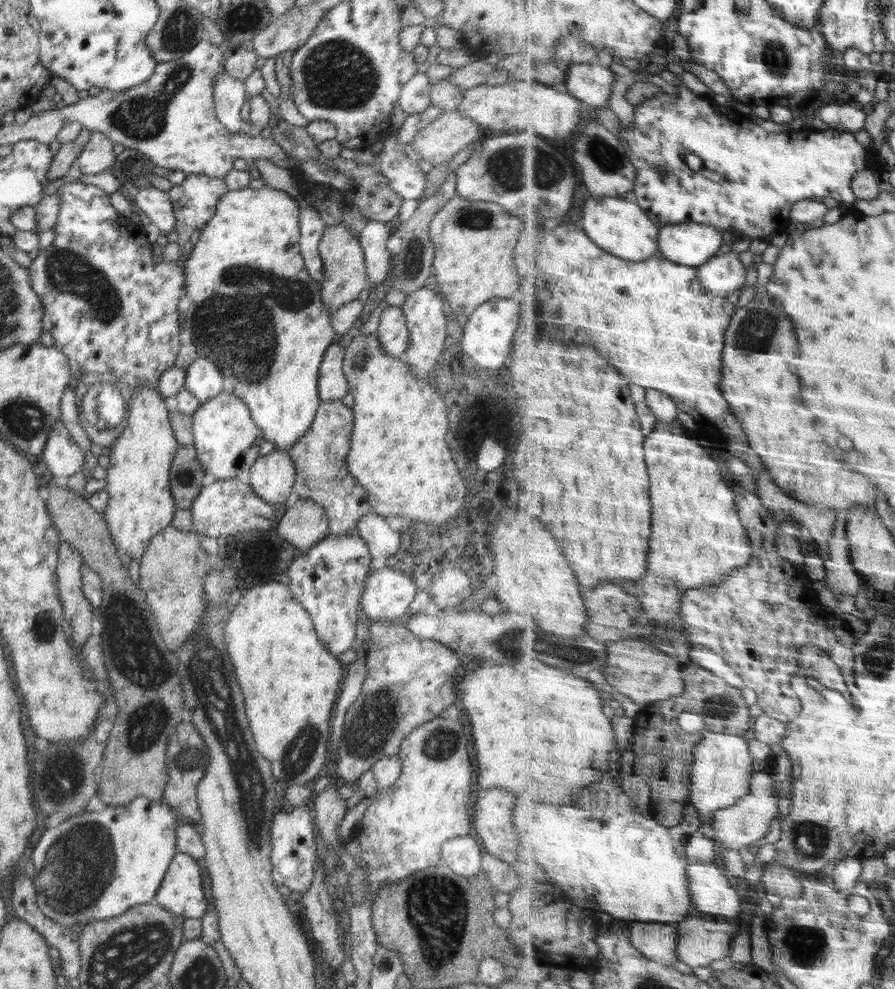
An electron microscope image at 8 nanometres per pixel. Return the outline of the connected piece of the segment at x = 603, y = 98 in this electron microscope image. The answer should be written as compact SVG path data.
M600 63L574 64L565 90L592 107L604 107L614 90L616 72Z

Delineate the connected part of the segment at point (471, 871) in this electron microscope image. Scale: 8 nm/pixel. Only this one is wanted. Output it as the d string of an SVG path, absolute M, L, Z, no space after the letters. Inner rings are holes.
M473 834L456 836L442 843L440 860L460 876L471 877L482 872L484 849Z

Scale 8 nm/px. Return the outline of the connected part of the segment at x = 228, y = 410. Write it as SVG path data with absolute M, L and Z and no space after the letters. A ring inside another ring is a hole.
M229 389L207 400L192 415L193 447L197 459L207 474L216 480L235 478L241 470L248 470L259 457L259 448L265 442L262 431L254 424L250 411Z

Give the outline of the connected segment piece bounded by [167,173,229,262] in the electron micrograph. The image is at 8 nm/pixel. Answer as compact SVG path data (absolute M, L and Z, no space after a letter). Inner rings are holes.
M202 173L187 174L181 184L172 184L172 188L167 191L170 196L170 203L174 207L174 216L177 220L176 232L178 232L178 244L182 250L182 262L186 260L188 253L193 246L190 243L190 236L203 227L216 212L218 200L229 188L224 179L203 175Z

